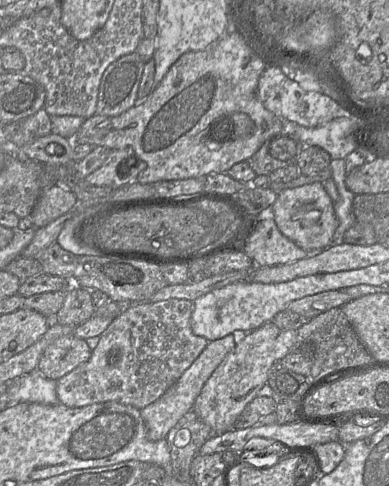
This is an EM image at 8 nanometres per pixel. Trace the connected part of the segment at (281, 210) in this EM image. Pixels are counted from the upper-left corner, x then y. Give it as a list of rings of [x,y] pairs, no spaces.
[[[320,182],[277,192],[271,213],[281,233],[309,255],[317,255],[328,248],[338,227],[334,203]]]

